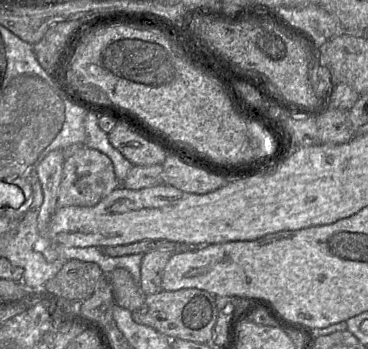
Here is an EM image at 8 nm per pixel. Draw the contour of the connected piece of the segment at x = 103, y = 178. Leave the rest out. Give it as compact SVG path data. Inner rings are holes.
M83 147L64 161L59 186L58 208L94 206L120 185L121 182L115 175L111 159L97 149Z

